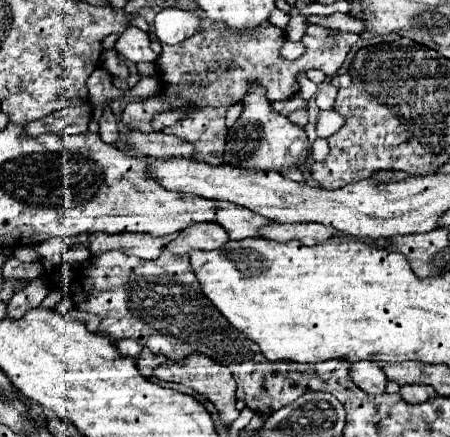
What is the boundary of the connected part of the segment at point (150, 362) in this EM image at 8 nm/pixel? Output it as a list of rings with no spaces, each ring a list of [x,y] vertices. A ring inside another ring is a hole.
[[[143,350],[141,356],[137,358],[137,366],[139,366],[139,370],[141,370],[143,376],[151,376],[151,372],[153,372],[157,366],[161,366],[165,360],[167,360],[165,356],[153,354],[151,350]]]

